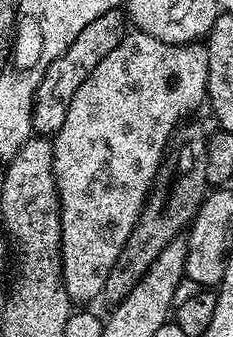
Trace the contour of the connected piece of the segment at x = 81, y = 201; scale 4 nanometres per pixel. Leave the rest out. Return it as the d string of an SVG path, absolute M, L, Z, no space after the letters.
M137 31L127 32L126 37L109 55L104 55L100 63L96 63L96 71L80 83L80 91L76 91L76 96L72 98L72 107L68 107L68 115L64 119L64 127L53 134L52 144L54 147L54 174L56 175L56 187L58 188L58 198L62 204L62 274L66 290L71 302L90 301L102 297L102 288L108 279L108 271L112 271L112 263L124 251L124 243L128 243L128 235L136 227L138 217L142 213L142 208L146 205L146 199L150 196L150 191L154 187L154 182L158 179L158 171L162 168L163 161L166 160L168 146L174 130L183 124L198 108L203 108L207 100L206 84L208 83L208 51L205 44L191 43L188 45L173 45L164 43L160 39L152 39L152 35Z

